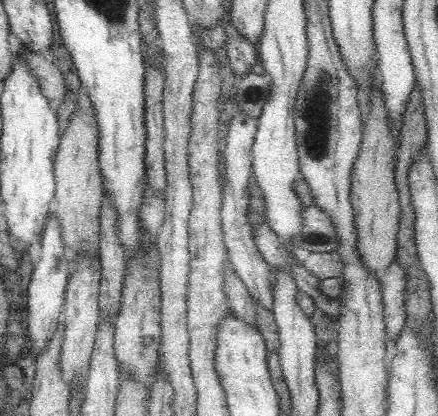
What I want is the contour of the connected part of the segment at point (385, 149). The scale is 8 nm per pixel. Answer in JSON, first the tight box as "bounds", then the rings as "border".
{"bounds":[349,73,399,275],"border":[[[374,73],[374,84],[371,85],[369,89],[369,94],[367,95],[367,112],[365,113],[364,121],[362,123],[362,135],[359,143],[359,150],[355,159],[355,162],[352,164],[351,174],[349,177],[350,180],[350,195],[349,202],[351,203],[352,211],[354,212],[354,229],[356,234],[356,253],[358,253],[358,259],[360,259],[360,263],[362,263],[362,267],[368,271],[370,274],[379,275],[380,273],[386,270],[386,267],[394,261],[395,252],[396,252],[396,234],[398,231],[398,220],[399,220],[399,201],[397,200],[397,189],[395,188],[395,182],[393,181],[393,167],[395,166],[395,139],[391,134],[391,129],[389,128],[389,123],[387,120],[386,111],[384,111],[382,98],[380,97],[379,83],[375,81],[375,73]]]}

